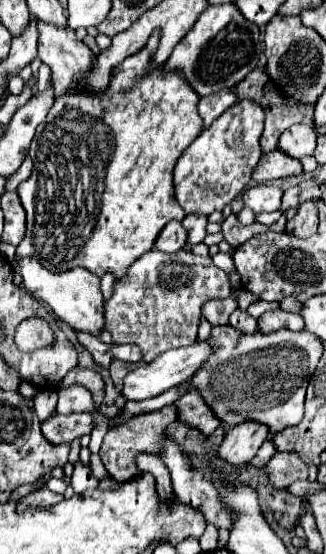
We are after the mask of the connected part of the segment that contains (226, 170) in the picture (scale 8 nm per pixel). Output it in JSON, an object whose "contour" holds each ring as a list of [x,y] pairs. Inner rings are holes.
{"contour":[[[237,101],[227,109],[209,129],[205,129],[191,145],[189,149],[179,157],[173,173],[173,185],[175,185],[175,199],[179,201],[181,209],[185,213],[203,213],[211,215],[213,211],[223,211],[227,203],[231,203],[251,181],[251,173],[261,159],[263,151],[259,147],[259,137],[263,131],[263,109],[257,103],[251,101]]]}

